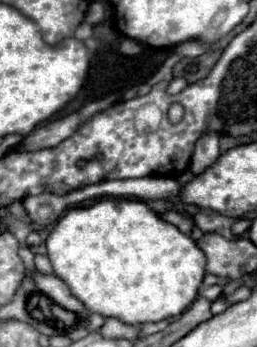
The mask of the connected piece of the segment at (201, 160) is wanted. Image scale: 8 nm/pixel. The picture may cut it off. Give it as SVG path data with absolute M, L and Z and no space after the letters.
M210 133L200 137L200 141L196 143L194 155L192 155L192 163L190 169L194 175L204 173L204 169L208 169L210 165L214 165L220 157L220 149L218 149L218 135Z

